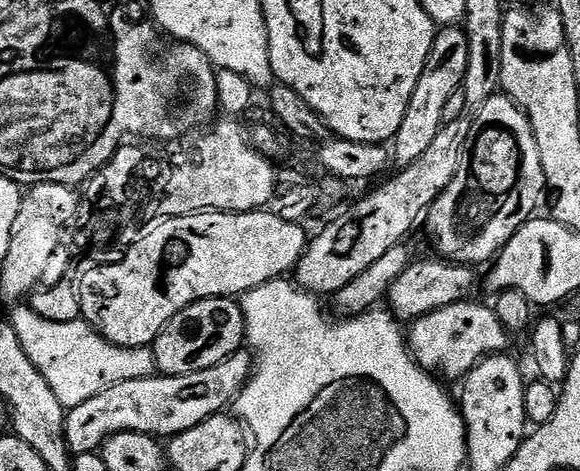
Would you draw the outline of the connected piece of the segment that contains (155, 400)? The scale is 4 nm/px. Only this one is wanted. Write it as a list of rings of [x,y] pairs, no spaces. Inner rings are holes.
[[[241,348],[226,361],[219,362],[214,368],[202,369],[196,373],[165,375],[155,374],[142,379],[130,379],[114,385],[108,390],[82,402],[80,406],[71,408],[65,415],[64,437],[69,451],[73,455],[97,453],[104,442],[112,435],[122,431],[142,432],[160,440],[170,440],[190,428],[205,422],[214,414],[223,413],[231,407],[245,384],[254,372],[254,356]]]

